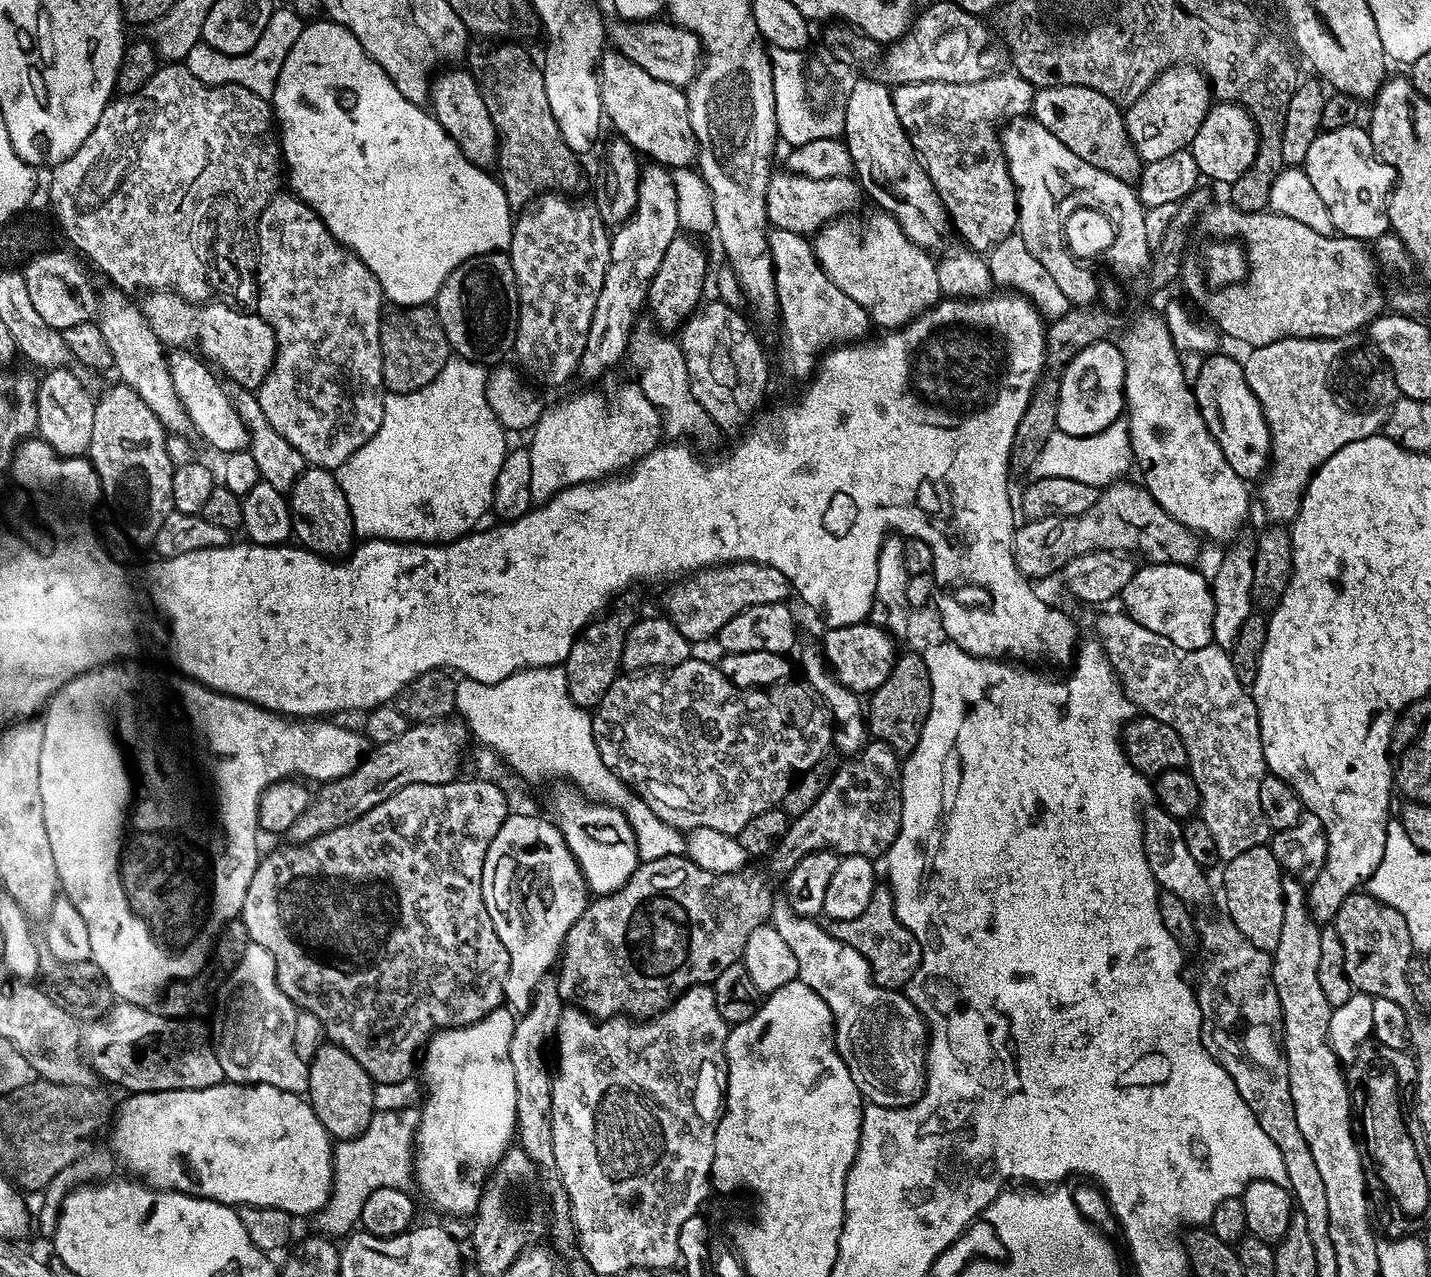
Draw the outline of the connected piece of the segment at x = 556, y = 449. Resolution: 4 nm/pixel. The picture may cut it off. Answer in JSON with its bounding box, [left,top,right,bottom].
[530,384,664,502]

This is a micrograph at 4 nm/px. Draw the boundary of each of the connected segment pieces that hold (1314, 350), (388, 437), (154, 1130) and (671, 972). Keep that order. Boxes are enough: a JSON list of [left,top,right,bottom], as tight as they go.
[[1243,334,1401,526],[338,358,510,542],[110,1082,334,1218],[558,856,774,1020]]

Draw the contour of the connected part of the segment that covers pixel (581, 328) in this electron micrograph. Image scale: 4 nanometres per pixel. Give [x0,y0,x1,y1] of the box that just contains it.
[506,194,612,384]

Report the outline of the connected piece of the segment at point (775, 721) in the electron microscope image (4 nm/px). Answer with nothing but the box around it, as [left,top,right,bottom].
[592,658,834,837]

